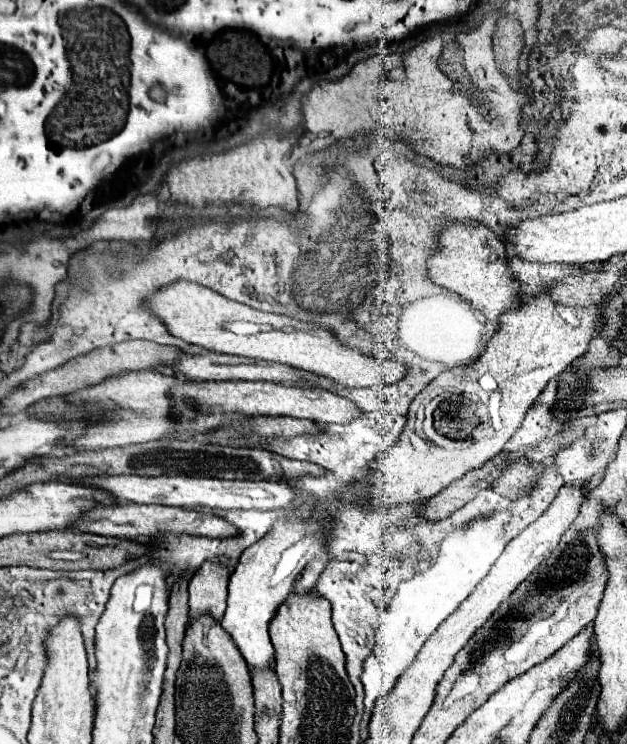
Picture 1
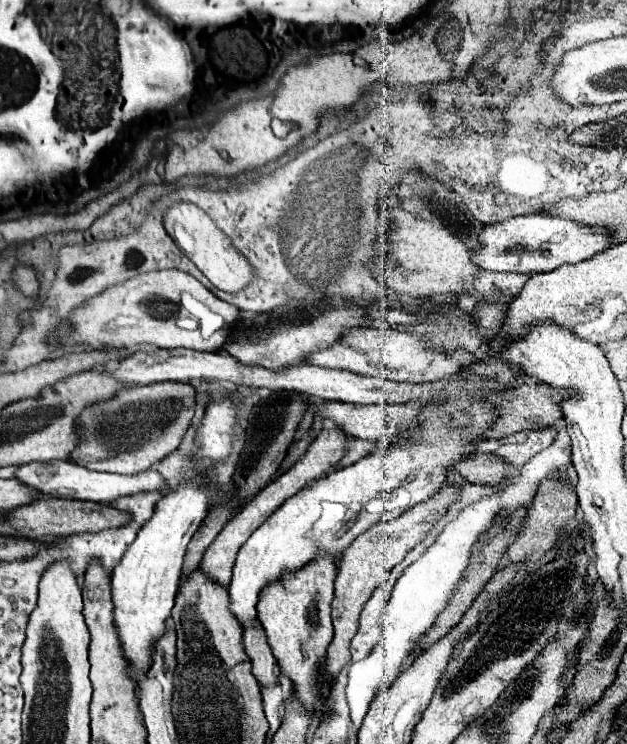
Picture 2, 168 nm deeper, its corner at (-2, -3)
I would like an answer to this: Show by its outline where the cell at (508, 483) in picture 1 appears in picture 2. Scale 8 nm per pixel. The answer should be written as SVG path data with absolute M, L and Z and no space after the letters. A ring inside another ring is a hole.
M473 452L469 458L457 462L453 470L477 484L499 484L505 478L505 462L497 460L495 454L483 452Z

